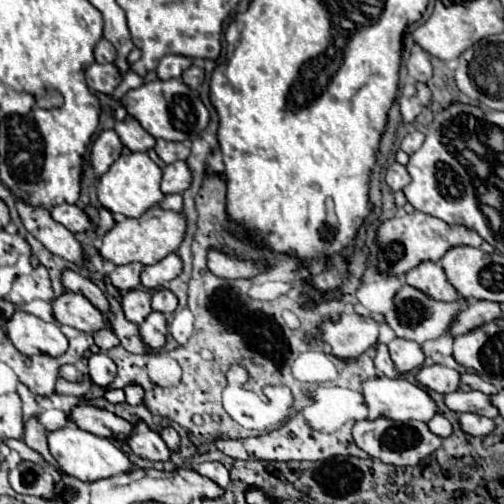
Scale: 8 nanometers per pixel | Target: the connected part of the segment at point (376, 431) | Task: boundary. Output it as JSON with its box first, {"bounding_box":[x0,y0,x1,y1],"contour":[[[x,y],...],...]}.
{"bounding_box":[354,419,442,465],"contour":[[[362,419],[362,421],[356,421],[354,425],[354,441],[356,445],[366,451],[370,457],[382,461],[382,463],[390,463],[390,465],[418,465],[422,459],[430,457],[440,445],[442,445],[442,437],[434,435],[426,423],[420,423],[420,421],[408,421],[408,423],[402,423],[402,421],[392,421],[392,419]]]}

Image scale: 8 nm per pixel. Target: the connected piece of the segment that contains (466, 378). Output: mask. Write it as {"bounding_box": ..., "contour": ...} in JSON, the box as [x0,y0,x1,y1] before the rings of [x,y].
{"bounding_box":[460,373,498,395],"contour":[[[464,373],[464,375],[462,375],[460,389],[462,389],[462,391],[478,389],[478,391],[482,391],[482,393],[486,393],[486,395],[494,395],[494,393],[498,391],[494,385],[490,385],[490,383],[486,383],[486,381],[482,381],[482,379],[480,379],[478,375],[474,375],[474,373]]]}

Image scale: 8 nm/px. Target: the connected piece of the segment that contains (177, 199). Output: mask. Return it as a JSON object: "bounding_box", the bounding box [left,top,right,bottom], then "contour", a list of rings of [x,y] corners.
{"bounding_box":[160,194,183,211],"contour":[[[180,194],[167,195],[160,203],[162,209],[181,211],[183,205],[183,198]]]}

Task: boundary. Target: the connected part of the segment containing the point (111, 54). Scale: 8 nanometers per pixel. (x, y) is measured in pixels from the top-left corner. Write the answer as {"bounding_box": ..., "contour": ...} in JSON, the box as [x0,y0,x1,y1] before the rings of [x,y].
{"bounding_box":[94,39,116,63],"contour":[[[100,39],[96,49],[94,49],[94,57],[96,57],[98,63],[114,63],[116,61],[116,49],[110,41]]]}

